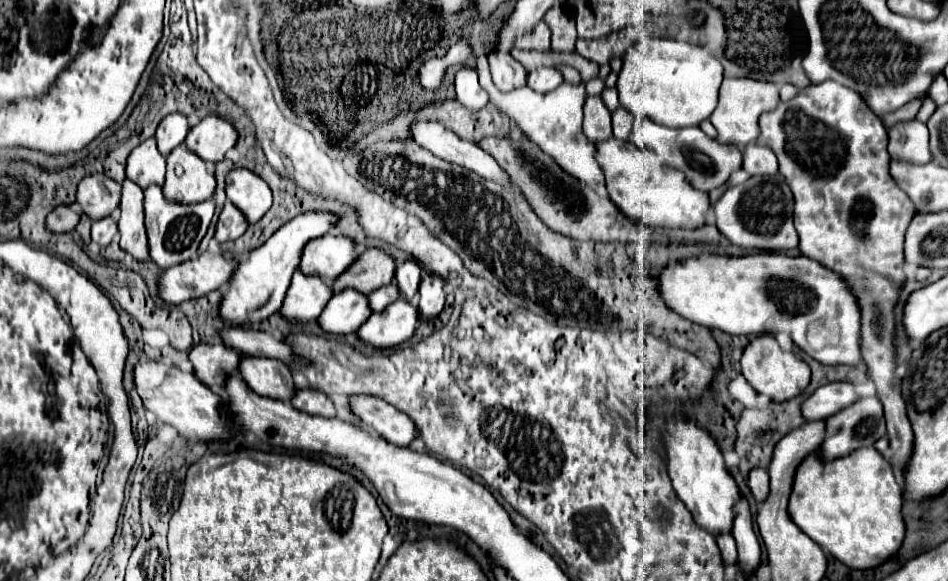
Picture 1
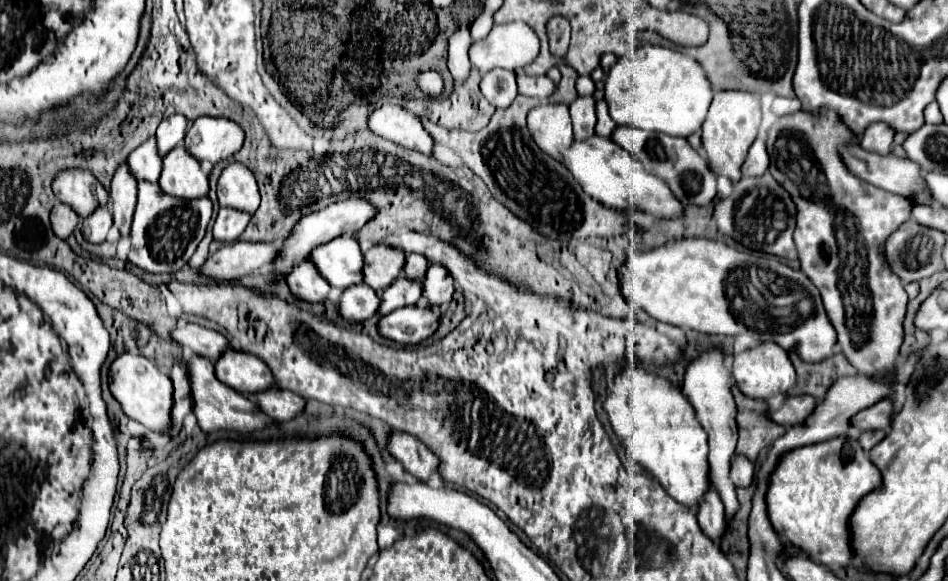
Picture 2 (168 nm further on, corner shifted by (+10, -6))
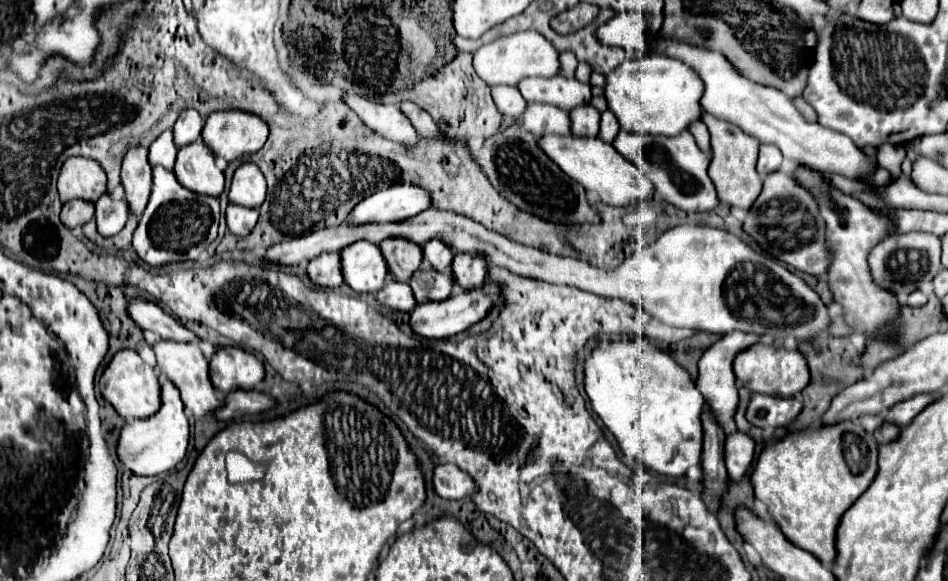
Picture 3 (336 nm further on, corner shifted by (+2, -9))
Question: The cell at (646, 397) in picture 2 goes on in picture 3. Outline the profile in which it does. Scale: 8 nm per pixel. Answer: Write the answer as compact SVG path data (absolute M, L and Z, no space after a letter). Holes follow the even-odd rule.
M645 337L629 341L601 341L585 359L583 383L593 411L615 435L620 447L621 460L633 469L634 476L644 479L644 469L647 469L652 473L681 477L685 475L687 467L699 465L703 447L701 409L705 405L705 399L695 387L693 377L681 365L677 365L669 353L661 351Z

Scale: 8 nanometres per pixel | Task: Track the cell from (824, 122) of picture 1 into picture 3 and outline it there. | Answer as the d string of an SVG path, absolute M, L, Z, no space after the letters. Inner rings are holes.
M801 169L795 171L795 177L813 193L813 197L819 203L821 217L827 223L827 239L833 249L833 265L831 265L831 271L827 277L829 289L833 293L835 301L843 307L845 321L869 341L869 339L873 339L873 335L871 335L873 329L877 329L879 325L897 317L897 313L899 313L899 299L893 293L877 287L873 283L873 277L867 267L867 255L869 255L871 247L877 245L885 235L889 235L891 221L885 217L877 217L861 201L833 189L823 177L815 177L813 173L801 171Z

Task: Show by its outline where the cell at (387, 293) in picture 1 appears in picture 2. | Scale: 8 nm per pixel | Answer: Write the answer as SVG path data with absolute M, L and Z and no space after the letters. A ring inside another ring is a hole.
M401 272L395 282L381 292L381 306L377 310L377 314L385 316L397 308L409 306L409 304L417 304L417 300L421 298L421 282L415 280L407 280L405 274Z

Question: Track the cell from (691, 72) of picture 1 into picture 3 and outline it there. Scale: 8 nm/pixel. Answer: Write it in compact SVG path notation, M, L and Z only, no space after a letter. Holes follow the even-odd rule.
M655 53L641 59L627 59L605 79L607 107L615 113L623 131L671 137L701 117L699 99L703 95L703 81L679 59Z

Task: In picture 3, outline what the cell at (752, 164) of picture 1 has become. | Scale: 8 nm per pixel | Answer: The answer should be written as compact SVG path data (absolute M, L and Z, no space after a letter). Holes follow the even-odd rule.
M761 145L759 147L757 169L761 171L761 175L777 171L779 165L781 165L781 161L783 161L783 155L781 155L781 151L775 145Z

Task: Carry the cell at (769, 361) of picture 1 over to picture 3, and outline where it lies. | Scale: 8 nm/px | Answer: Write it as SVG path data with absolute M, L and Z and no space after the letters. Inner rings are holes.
M761 343L751 345L749 349L741 351L741 353L735 357L735 361L733 361L733 371L735 371L735 375L737 375L751 391L755 391L755 393L765 393L765 395L775 395L775 397L791 397L791 395L803 391L803 389L809 385L807 361L805 361L805 357L803 357L797 349L789 351L789 349L785 349L785 347L771 347L771 345L761 345Z

